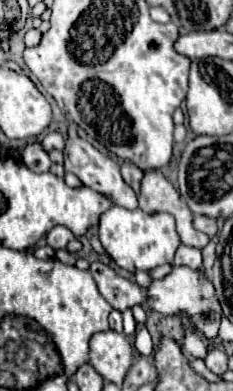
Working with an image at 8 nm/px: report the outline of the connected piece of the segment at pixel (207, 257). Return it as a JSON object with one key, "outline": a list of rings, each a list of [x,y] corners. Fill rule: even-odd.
{"outline":[[[210,240],[208,242],[208,246],[204,246],[202,248],[202,270],[210,270],[212,268],[212,264],[214,264],[214,248],[216,248],[216,244]]]}

